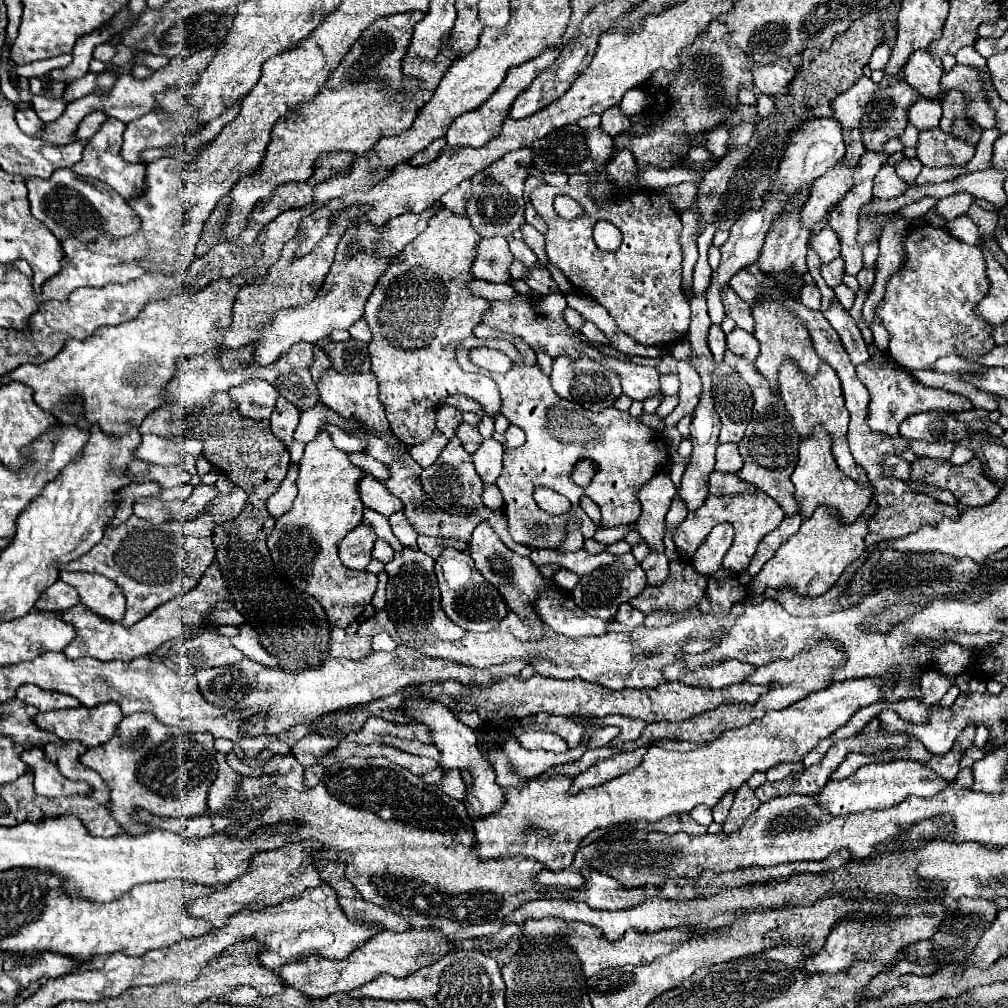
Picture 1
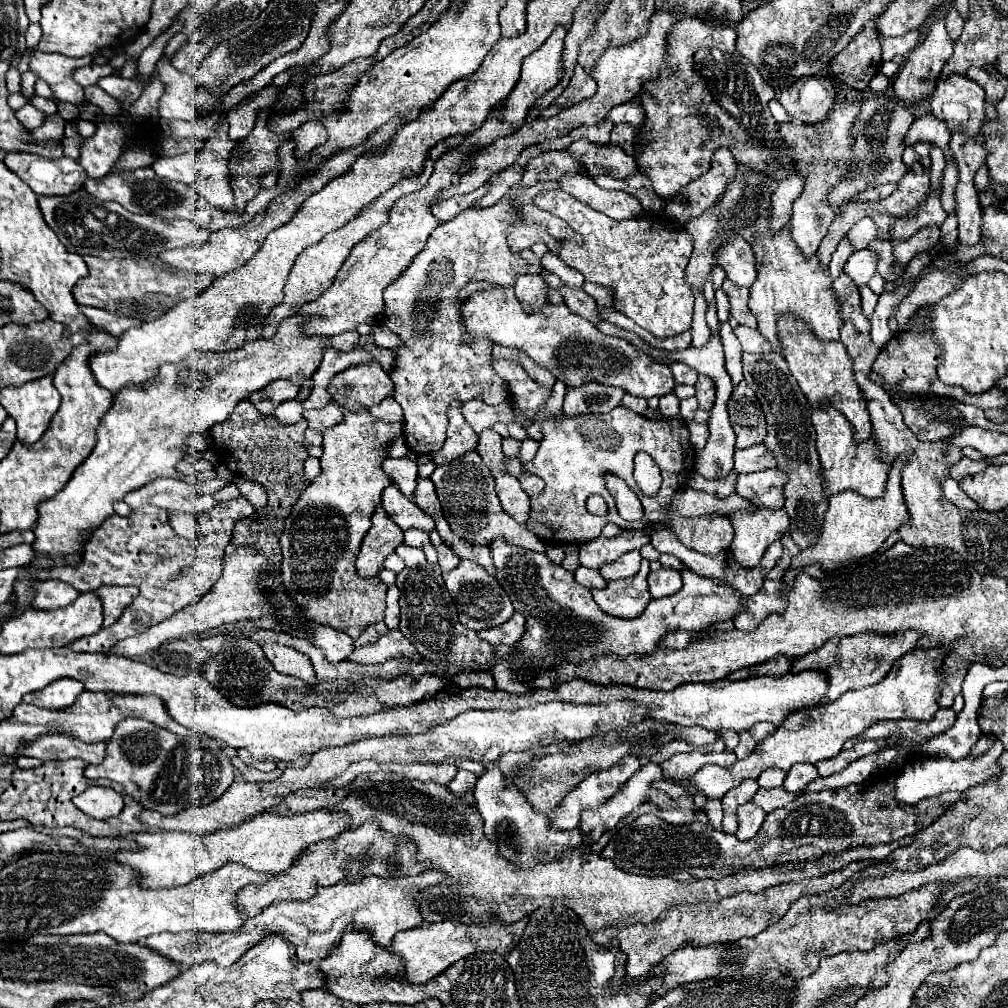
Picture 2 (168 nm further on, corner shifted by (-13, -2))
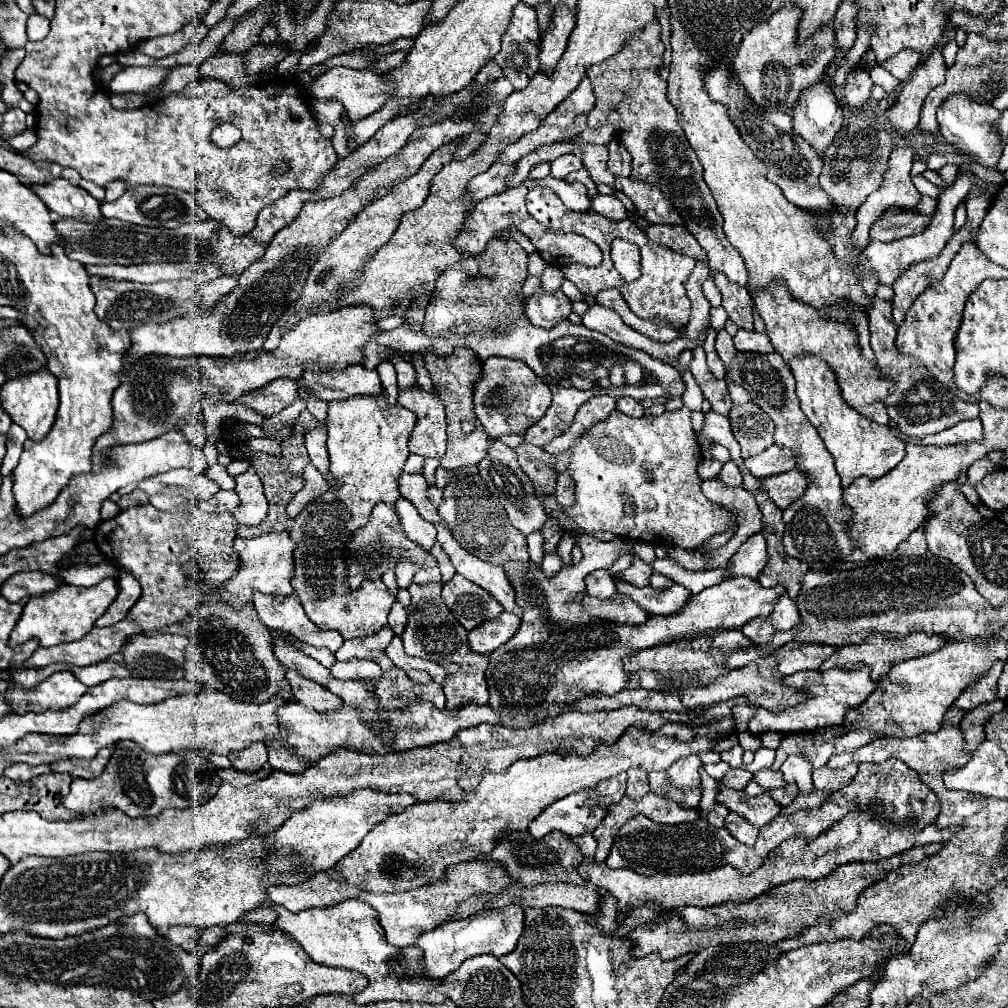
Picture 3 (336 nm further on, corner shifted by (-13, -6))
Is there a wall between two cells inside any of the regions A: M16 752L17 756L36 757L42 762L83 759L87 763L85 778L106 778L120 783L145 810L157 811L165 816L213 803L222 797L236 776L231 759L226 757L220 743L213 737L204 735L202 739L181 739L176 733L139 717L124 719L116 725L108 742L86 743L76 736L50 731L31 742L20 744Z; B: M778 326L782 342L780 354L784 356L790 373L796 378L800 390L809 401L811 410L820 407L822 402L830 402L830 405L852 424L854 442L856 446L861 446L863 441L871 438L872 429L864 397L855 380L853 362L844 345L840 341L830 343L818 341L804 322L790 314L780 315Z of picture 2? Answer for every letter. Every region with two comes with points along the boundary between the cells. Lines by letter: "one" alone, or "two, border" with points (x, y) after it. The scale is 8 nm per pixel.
A: two, border (106, 742), (101, 761), (87, 764)
B: one

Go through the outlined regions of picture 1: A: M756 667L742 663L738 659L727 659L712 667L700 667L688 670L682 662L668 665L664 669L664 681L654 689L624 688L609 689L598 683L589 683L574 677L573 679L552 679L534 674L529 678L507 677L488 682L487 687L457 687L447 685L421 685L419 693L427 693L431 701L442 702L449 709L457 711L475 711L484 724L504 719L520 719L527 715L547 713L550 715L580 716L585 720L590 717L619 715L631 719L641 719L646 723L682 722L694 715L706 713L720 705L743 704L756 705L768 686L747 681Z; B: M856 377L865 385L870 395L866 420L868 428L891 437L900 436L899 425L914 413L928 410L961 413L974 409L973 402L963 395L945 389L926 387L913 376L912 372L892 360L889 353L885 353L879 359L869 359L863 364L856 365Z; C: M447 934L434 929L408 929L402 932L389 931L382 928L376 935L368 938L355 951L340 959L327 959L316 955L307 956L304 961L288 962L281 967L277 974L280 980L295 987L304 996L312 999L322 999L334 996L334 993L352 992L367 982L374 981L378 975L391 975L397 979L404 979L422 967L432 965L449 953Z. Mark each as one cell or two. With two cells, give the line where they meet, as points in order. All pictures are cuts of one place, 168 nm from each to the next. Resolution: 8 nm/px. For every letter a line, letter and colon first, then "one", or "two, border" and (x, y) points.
A: two, border (746, 680), (721, 688), (702, 687), (680, 680), (664, 681)
B: one
C: one

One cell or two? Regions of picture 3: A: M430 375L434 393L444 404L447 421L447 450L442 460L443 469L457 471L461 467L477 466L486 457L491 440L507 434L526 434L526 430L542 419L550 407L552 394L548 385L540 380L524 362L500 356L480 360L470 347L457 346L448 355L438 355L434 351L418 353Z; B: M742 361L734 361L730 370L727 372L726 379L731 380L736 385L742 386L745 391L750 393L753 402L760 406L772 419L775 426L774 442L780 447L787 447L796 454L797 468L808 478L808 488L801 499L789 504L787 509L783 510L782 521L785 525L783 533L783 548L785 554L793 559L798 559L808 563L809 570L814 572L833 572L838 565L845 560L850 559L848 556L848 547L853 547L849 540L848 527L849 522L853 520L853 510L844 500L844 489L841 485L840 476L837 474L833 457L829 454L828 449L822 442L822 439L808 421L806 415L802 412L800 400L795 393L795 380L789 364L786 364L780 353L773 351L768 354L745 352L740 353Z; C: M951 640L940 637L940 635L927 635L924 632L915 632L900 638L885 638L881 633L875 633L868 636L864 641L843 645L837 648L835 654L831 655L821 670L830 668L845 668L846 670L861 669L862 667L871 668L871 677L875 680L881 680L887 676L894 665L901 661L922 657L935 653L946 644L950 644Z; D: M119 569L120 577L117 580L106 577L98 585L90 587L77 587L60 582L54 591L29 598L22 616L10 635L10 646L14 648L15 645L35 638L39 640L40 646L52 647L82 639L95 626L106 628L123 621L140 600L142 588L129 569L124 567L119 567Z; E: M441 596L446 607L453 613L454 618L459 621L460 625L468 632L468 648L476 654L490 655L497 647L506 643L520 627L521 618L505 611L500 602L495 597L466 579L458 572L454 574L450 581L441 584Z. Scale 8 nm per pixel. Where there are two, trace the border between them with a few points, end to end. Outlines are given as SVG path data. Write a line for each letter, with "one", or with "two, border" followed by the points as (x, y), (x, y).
A: two, border (483, 360), (479, 381), (472, 393), (472, 402), (477, 419), (491, 439)
B: one
C: one
D: two, border (117, 580), (117, 595), (95, 621), (95, 625)
E: two, border (504, 611), (502, 610), (495, 617), (485, 619), (468, 632)

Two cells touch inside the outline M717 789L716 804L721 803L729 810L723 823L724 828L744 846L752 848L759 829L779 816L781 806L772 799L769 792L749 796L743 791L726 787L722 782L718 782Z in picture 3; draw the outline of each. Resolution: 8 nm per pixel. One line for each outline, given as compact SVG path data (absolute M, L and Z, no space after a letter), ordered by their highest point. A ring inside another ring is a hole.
M718 782L717 789L716 804L721 803L728 808L729 812L744 816L744 819L758 830L769 825L772 819L780 814L781 806L772 799L769 792L749 796L743 791L726 787L722 782Z
M729 812L723 826L733 838L743 843L744 846L752 848L755 845L759 830L757 827L752 826L747 819L744 819L744 816Z

